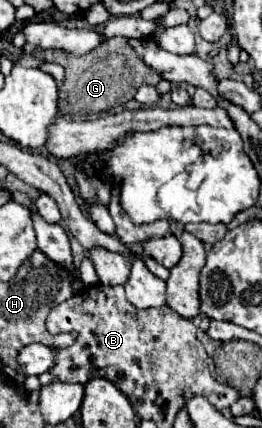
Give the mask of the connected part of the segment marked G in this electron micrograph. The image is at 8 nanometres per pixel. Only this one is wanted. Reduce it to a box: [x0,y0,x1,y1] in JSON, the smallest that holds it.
[32,37,160,117]

